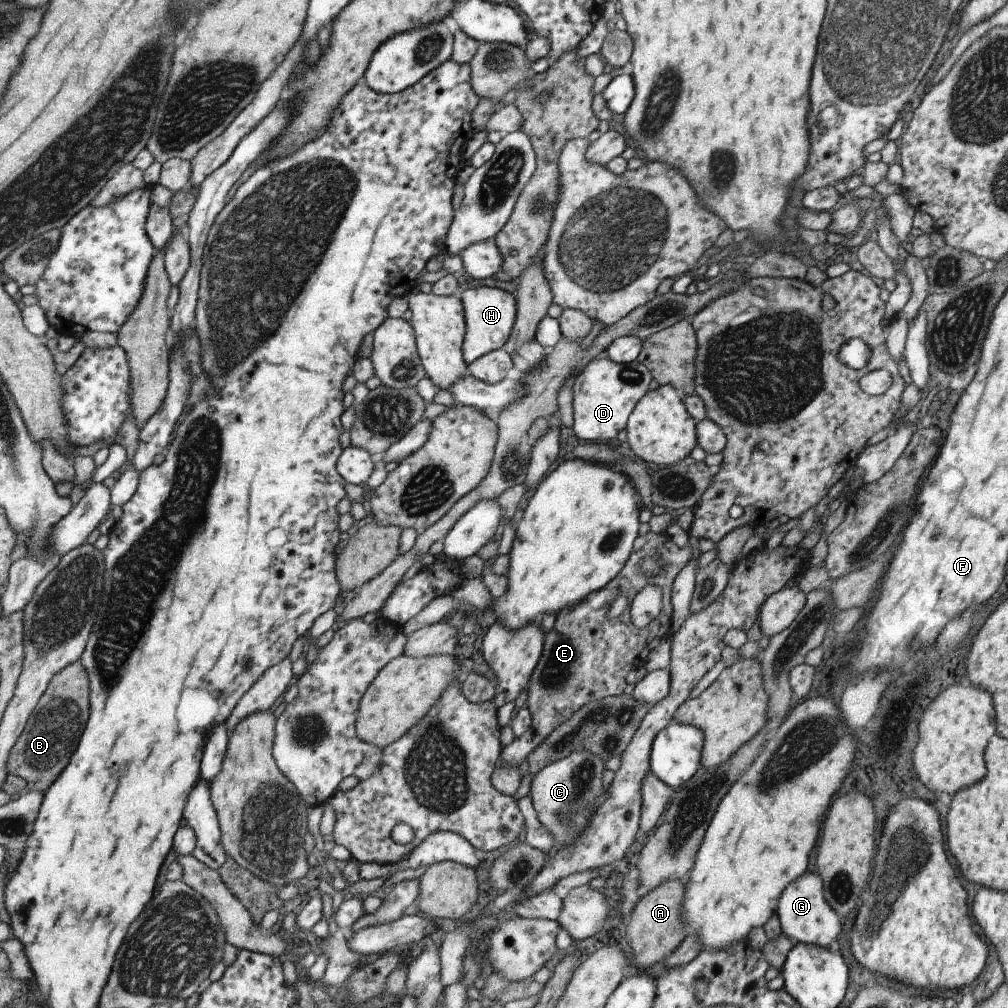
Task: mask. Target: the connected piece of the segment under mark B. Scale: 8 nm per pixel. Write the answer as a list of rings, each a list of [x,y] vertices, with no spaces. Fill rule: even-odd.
[[[81,661],[56,672],[47,683],[5,763],[6,774],[21,778],[26,790],[44,791],[63,770],[87,722],[87,673]]]

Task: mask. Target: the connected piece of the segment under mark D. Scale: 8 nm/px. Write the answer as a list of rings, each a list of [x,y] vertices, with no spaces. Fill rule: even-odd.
[[[595,357],[578,372],[572,387],[572,431],[577,439],[586,442],[614,442],[619,430],[626,427],[626,420],[635,403],[645,394],[650,372],[640,363],[616,363],[609,357]]]

